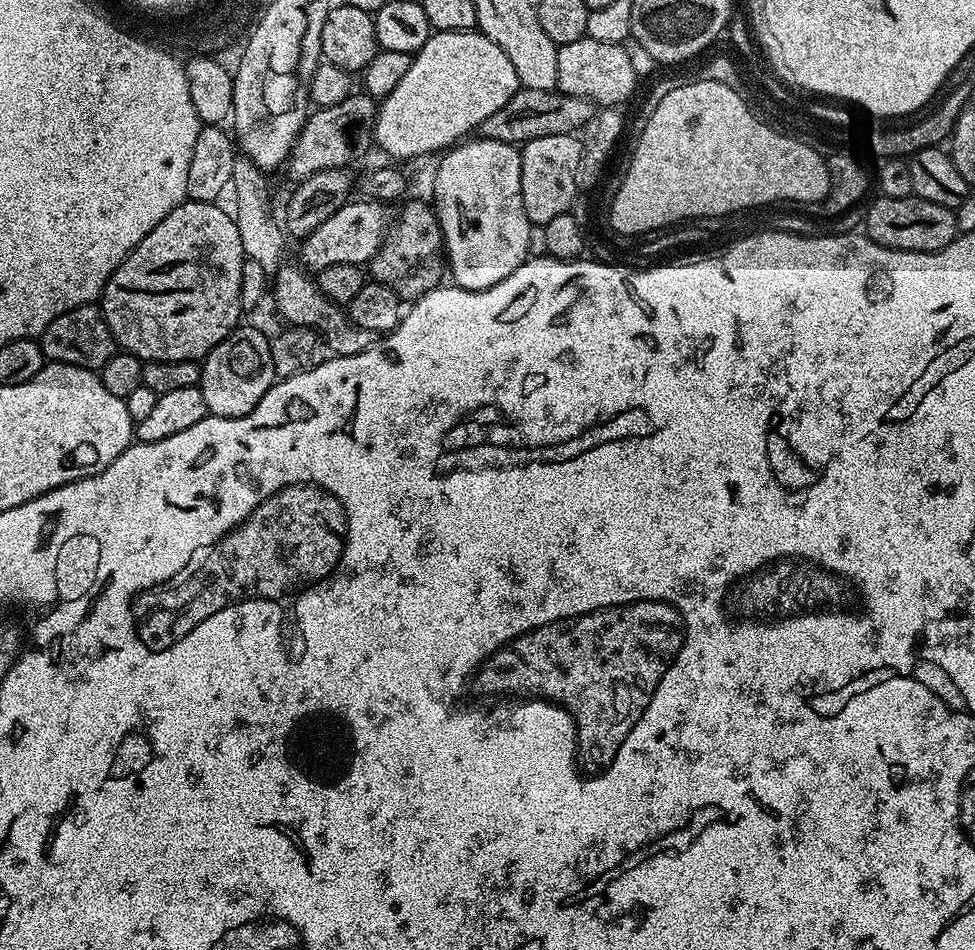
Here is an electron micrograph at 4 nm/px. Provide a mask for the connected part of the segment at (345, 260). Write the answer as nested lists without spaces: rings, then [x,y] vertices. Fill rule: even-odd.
[[[367,198],[349,199],[322,226],[315,228],[309,236],[303,237],[304,246],[300,250],[299,263],[313,273],[321,272],[326,266],[340,266],[342,264],[367,265],[376,257],[388,235],[390,216],[388,220],[387,203]]]

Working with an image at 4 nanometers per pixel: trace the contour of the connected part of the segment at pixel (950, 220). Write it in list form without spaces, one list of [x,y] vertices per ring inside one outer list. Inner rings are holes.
[[[881,195],[868,208],[868,217],[864,224],[868,239],[884,248],[893,248],[899,252],[937,252],[956,239],[956,213],[938,202],[926,202],[917,196],[890,198]]]

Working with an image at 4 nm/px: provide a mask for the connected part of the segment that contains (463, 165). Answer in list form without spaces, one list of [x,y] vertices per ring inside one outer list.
[[[468,138],[447,149],[439,160],[436,177],[432,180],[432,192],[436,195],[436,217],[440,220],[440,229],[444,231],[446,264],[450,269],[450,280],[452,276],[451,283],[466,290],[486,290],[502,282],[502,278],[514,274],[514,270],[518,270],[518,266],[522,266],[530,256],[528,247],[532,244],[534,225],[522,206],[520,148],[497,140]]]

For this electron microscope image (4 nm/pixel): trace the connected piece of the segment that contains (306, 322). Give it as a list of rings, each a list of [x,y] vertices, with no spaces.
[[[285,263],[280,271],[275,273],[276,285],[273,283],[270,288],[270,296],[276,299],[276,308],[280,311],[281,318],[285,320],[284,324],[312,328],[319,332],[328,344],[329,353],[338,356],[362,354],[362,350],[371,347],[374,343],[374,334],[352,323],[347,311],[341,305],[335,304],[303,267],[293,264]]]

